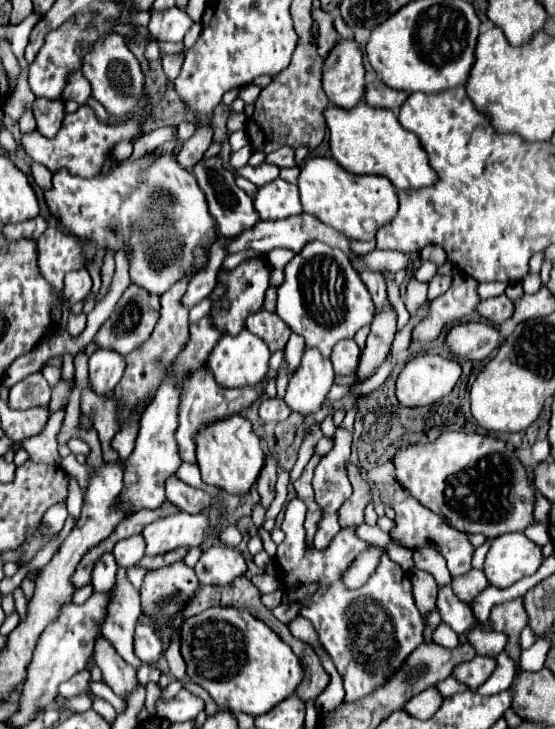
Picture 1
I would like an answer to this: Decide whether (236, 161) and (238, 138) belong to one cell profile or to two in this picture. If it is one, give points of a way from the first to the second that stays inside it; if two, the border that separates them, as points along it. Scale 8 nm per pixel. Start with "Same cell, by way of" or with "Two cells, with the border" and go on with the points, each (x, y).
Two cells, with the border (232, 153), (236, 153), (237, 151), (239, 151), (239, 149), (243, 149), (243, 147), (246, 147), (250, 144)

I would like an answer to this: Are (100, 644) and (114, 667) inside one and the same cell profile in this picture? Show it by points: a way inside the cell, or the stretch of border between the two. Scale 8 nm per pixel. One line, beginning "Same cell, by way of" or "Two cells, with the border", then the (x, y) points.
Same cell, by way of (103, 656)

